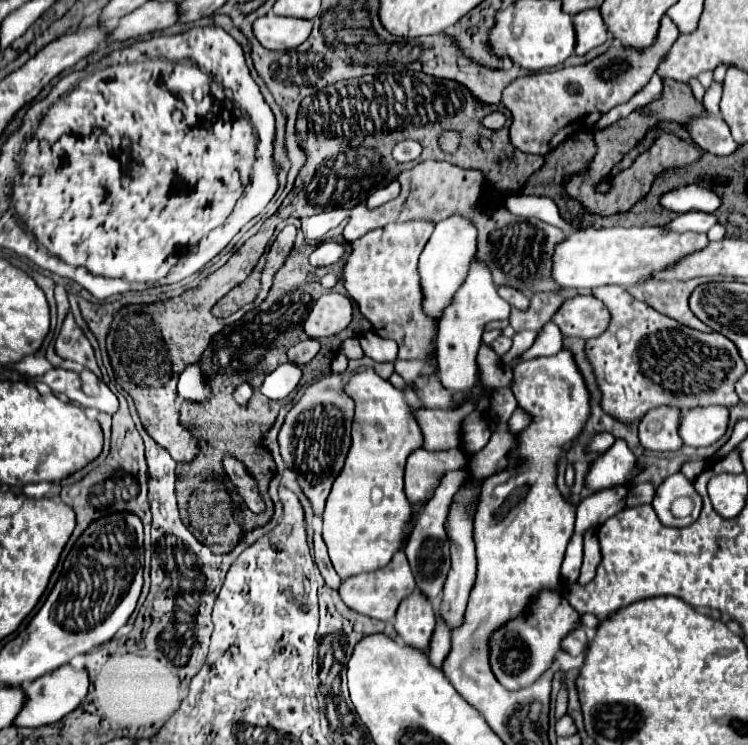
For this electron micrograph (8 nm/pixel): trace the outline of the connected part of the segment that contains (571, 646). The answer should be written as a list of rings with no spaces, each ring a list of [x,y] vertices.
[[[579,626],[575,630],[571,630],[571,634],[567,634],[561,642],[561,648],[573,656],[577,654],[583,654],[583,650],[587,648],[587,636],[585,636],[585,630]]]

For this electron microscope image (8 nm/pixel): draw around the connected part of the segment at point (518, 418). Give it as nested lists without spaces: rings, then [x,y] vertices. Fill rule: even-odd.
[[[517,407],[515,412],[513,412],[513,416],[511,416],[511,420],[509,420],[509,426],[511,426],[513,432],[521,432],[523,428],[527,428],[531,420],[532,417],[528,413]]]

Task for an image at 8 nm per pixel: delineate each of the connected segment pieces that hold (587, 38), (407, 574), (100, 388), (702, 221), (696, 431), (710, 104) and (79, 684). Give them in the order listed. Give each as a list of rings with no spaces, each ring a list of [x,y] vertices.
[[[589,8],[575,14],[573,24],[575,24],[575,34],[577,34],[575,54],[587,54],[591,48],[603,44],[609,36],[607,26],[603,26],[599,8]]]
[[[403,542],[403,546],[393,554],[393,558],[387,566],[383,566],[375,572],[359,574],[359,576],[353,576],[353,578],[341,582],[339,594],[341,594],[341,600],[351,610],[355,610],[359,614],[365,614],[369,618],[387,622],[395,616],[395,610],[399,608],[399,602],[403,602],[403,598],[407,598],[407,594],[413,594],[415,588],[417,586],[415,586],[415,580],[413,580],[413,574],[411,574],[407,556],[405,556],[405,542]]]
[[[51,368],[39,380],[51,388],[51,394],[55,398],[79,406],[89,420],[96,420],[100,412],[115,414],[115,410],[119,408],[117,396],[91,370],[71,372],[63,368]]]
[[[685,212],[679,214],[671,224],[667,224],[669,230],[675,232],[709,232],[711,226],[717,224],[717,216],[715,214],[705,214],[705,212]]]
[[[725,406],[691,408],[683,414],[679,434],[687,446],[711,446],[715,444],[729,426],[729,410]]]
[[[711,84],[711,88],[705,92],[705,112],[711,116],[719,116],[719,98],[721,98],[721,84]]]
[[[61,666],[41,678],[37,678],[35,682],[27,684],[25,690],[25,702],[23,708],[19,710],[19,714],[15,716],[13,726],[27,726],[27,728],[37,728],[37,726],[45,726],[45,724],[53,724],[59,722],[63,716],[67,716],[69,712],[73,712],[85,698],[87,694],[87,686],[89,686],[89,678],[87,672],[75,672],[71,666]]]

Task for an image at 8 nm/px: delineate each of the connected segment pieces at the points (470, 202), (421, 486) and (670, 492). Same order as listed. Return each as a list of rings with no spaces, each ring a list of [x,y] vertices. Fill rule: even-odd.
[[[425,160],[415,164],[411,170],[403,171],[396,178],[401,184],[399,198],[369,210],[365,203],[351,209],[349,224],[343,230],[347,241],[353,241],[365,235],[367,230],[383,228],[391,222],[409,222],[415,218],[431,218],[433,224],[439,224],[443,218],[451,214],[467,216],[477,228],[477,258],[483,262],[491,274],[495,286],[511,286],[529,298],[537,292],[557,292],[561,290],[551,282],[551,254],[555,254],[555,246],[563,242],[563,230],[549,226],[541,220],[525,220],[509,214],[503,204],[487,206],[485,202],[485,180],[477,170],[465,170],[451,162]]]
[[[423,448],[415,450],[407,458],[405,468],[405,494],[407,500],[421,502],[429,500],[439,485],[444,473],[455,468],[463,468],[467,464],[467,454],[461,448],[427,452]]]
[[[673,474],[673,476],[665,478],[663,484],[659,484],[651,506],[655,508],[659,520],[665,526],[683,528],[683,526],[689,526],[689,524],[693,524],[697,520],[697,516],[701,512],[701,496],[693,488],[693,481],[687,480],[683,474]],[[678,497],[689,497],[693,501],[694,508],[691,516],[679,518],[671,514],[671,510],[669,510],[671,502]]]

